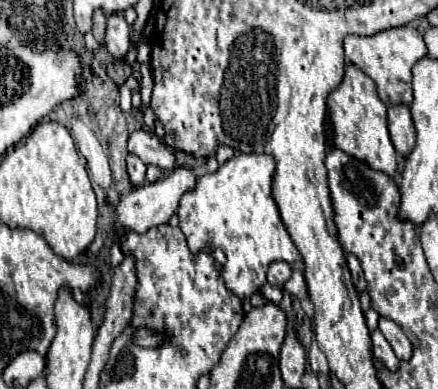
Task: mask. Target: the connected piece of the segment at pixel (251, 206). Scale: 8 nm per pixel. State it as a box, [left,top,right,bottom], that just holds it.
[180,151,302,299]

